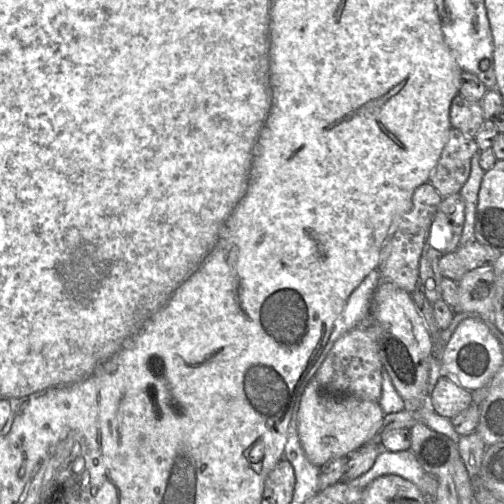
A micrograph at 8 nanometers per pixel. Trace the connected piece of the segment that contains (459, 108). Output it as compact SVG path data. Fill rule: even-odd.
M460 95L454 97L449 114L452 128L475 138L485 121L480 103L469 101Z

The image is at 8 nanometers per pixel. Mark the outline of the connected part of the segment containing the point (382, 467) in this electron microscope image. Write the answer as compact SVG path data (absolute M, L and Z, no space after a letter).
M383 450L377 457L372 468L365 474L348 482L348 485L364 489L379 477L397 475L416 485L425 495L428 502L424 482L425 473L425 470L411 450L399 452Z

